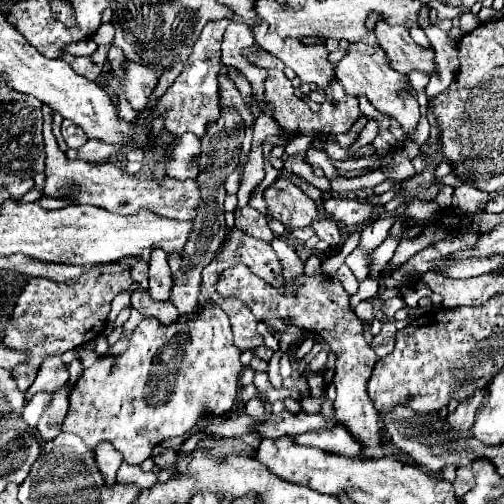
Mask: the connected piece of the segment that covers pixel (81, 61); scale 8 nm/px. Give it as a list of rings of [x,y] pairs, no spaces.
[[[99,46],[97,52],[93,52],[91,56],[83,56],[83,58],[75,58],[75,62],[71,64],[75,72],[79,72],[81,76],[89,78],[89,80],[97,80],[107,66],[107,52],[109,46]]]

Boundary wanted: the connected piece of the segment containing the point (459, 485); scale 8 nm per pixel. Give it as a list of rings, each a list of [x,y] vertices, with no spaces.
[[[461,466],[457,470],[457,478],[453,482],[455,496],[463,498],[467,494],[467,490],[471,490],[473,486],[475,486],[475,478],[473,478],[473,472],[471,472],[471,466]]]

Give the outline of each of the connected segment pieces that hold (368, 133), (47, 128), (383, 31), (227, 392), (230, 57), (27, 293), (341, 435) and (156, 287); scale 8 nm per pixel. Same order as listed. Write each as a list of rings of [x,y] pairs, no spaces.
[[[369,120],[369,122],[367,122],[367,126],[363,128],[363,132],[359,134],[359,138],[355,140],[355,144],[353,144],[347,152],[349,152],[349,154],[355,154],[361,146],[371,144],[371,142],[375,140],[375,136],[377,136],[377,122],[375,122],[375,120]]]
[[[43,108],[45,124],[43,124],[43,136],[45,136],[45,186],[43,194],[51,198],[63,198],[71,204],[93,204],[99,208],[105,208],[109,212],[119,214],[135,214],[141,208],[149,208],[151,212],[165,216],[165,218],[177,218],[177,220],[191,220],[199,206],[199,186],[195,180],[175,180],[169,176],[163,176],[159,180],[147,178],[139,180],[121,168],[117,168],[111,162],[91,164],[83,160],[69,160],[57,146],[57,140],[51,132],[51,108]]]
[[[379,22],[375,26],[375,34],[381,42],[381,48],[389,56],[393,70],[401,74],[421,70],[427,76],[433,76],[437,72],[437,64],[433,62],[433,50],[417,46],[403,26],[389,26],[385,22]]]
[[[209,304],[197,314],[181,316],[179,324],[167,328],[155,318],[145,318],[121,356],[101,356],[77,380],[71,390],[71,406],[63,422],[63,432],[81,436],[91,452],[95,452],[101,442],[109,442],[123,454],[123,462],[141,464],[151,456],[151,450],[157,444],[187,434],[197,424],[203,408],[209,408],[217,416],[233,410],[239,392],[239,374],[243,370],[239,356],[241,350],[233,344],[229,318],[219,304]]]
[[[225,34],[225,40],[221,44],[221,60],[235,68],[251,68],[251,64],[241,58],[241,50],[251,44],[253,44],[251,34]]]
[[[107,264],[107,276],[99,268],[85,270],[75,284],[59,284],[47,278],[31,278],[17,298],[11,320],[5,326],[3,344],[19,352],[27,352],[29,358],[9,370],[17,384],[31,384],[37,376],[39,364],[51,354],[63,354],[81,344],[97,338],[107,326],[107,314],[117,294],[129,290],[131,266]]]
[[[343,426],[323,428],[319,432],[305,432],[305,434],[295,436],[295,440],[299,440],[299,444],[309,444],[309,446],[325,450],[325,452],[337,452],[339,456],[355,456],[361,452],[361,450],[357,450],[361,446],[357,446],[357,442],[349,438],[349,434]]]
[[[155,250],[149,260],[149,294],[153,300],[169,300],[173,274],[167,264],[167,256],[161,250]]]

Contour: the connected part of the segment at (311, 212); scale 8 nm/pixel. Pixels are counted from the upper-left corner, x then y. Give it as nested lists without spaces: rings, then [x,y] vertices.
[[[279,178],[265,190],[265,202],[271,216],[285,226],[303,228],[311,226],[311,222],[315,222],[317,218],[335,220],[327,210],[317,210],[313,198],[309,198],[301,188],[283,178]]]

